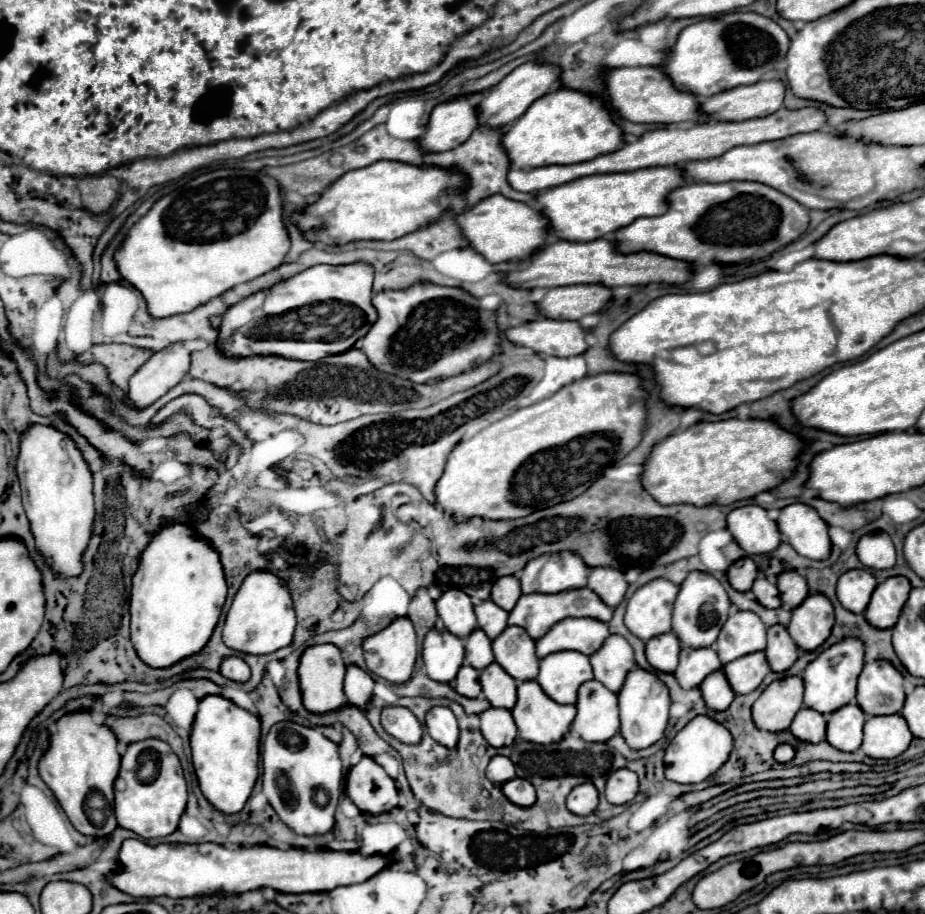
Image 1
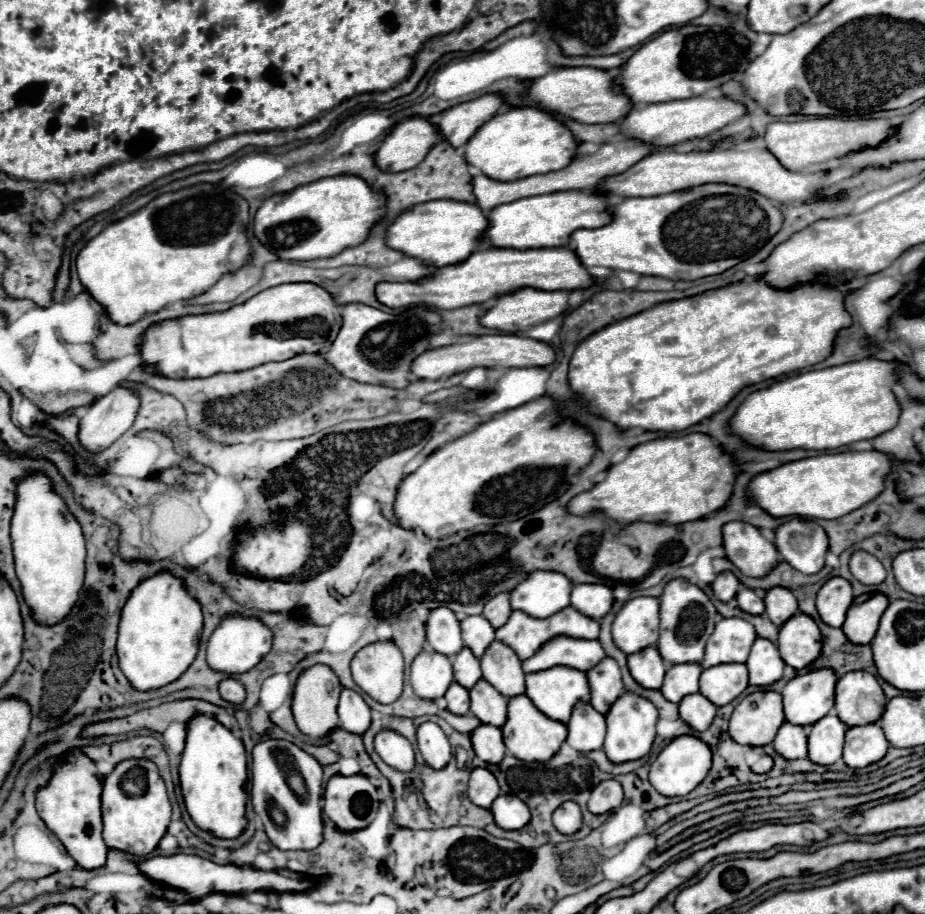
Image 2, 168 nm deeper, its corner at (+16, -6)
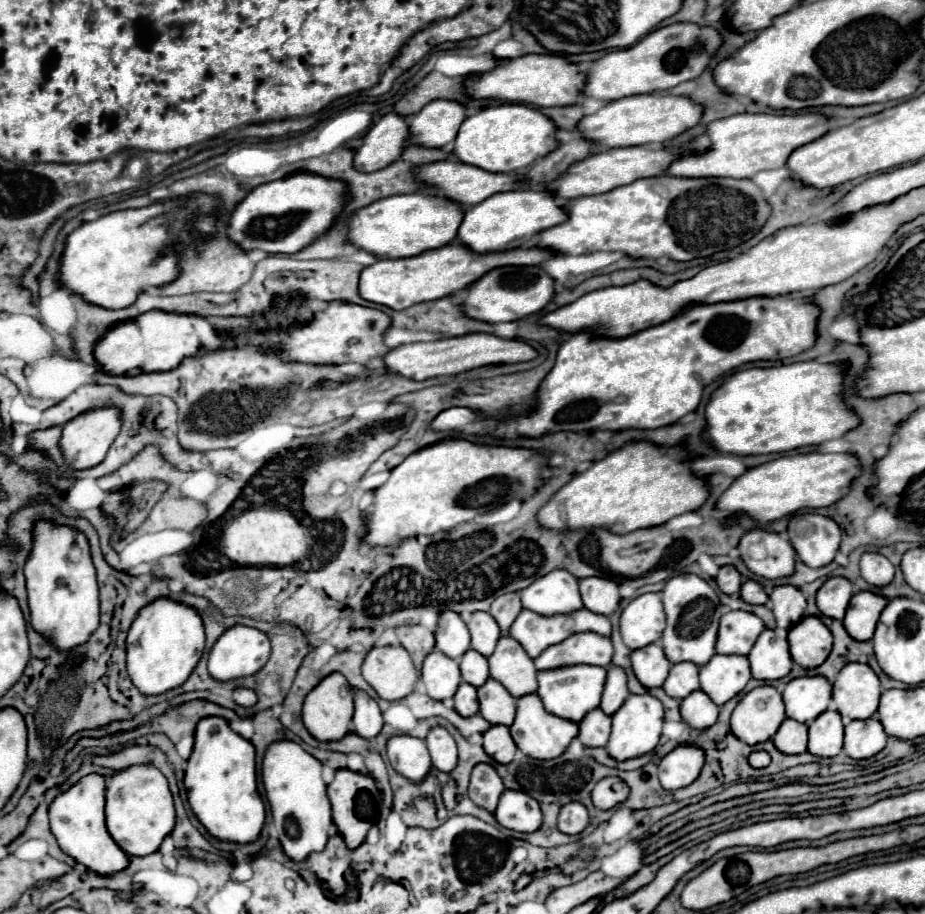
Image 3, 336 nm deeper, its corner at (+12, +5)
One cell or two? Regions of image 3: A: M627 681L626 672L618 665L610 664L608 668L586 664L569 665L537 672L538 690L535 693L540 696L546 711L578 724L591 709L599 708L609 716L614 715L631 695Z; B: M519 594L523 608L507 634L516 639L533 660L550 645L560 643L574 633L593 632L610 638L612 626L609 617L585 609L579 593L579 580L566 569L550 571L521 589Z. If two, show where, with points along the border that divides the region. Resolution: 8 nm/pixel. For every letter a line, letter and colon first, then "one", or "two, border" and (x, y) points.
A: two, border (607, 668), (603, 688), (599, 707)
B: two, border (583, 606), (570, 612), (550, 615), (539, 614), (528, 608), (522, 608)

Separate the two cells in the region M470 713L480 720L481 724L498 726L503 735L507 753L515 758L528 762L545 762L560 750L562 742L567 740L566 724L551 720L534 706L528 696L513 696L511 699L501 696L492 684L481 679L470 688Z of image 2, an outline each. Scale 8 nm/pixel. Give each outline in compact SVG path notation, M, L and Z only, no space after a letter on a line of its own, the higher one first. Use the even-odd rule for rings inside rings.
M481 679L470 688L470 713L480 720L481 724L491 724L502 728L507 720L509 699L501 696L492 684Z
M513 696L508 701L507 720L501 728L503 742L507 753L515 758L528 762L545 762L550 760L560 750L562 742L567 740L566 724L551 720L534 706L528 696Z

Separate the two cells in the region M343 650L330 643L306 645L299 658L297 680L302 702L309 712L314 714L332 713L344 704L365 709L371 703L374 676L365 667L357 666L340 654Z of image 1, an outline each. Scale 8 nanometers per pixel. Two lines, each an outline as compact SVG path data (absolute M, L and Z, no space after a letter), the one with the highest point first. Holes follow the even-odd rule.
M321 643L314 645L306 645L303 648L302 655L299 658L297 668L297 680L300 687L302 702L309 712L314 714L332 713L333 710L338 710L341 706L347 703L343 689L343 682L345 678L346 665L345 656L342 658L340 654L343 650L330 643Z
M348 659L345 665L343 689L347 703L356 706L357 709L365 709L371 703L375 688L374 676L365 667L357 666Z

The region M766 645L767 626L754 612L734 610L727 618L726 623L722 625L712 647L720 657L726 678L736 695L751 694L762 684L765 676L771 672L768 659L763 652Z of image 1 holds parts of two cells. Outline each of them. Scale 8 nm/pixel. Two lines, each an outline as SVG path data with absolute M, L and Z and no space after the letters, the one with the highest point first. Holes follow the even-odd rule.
M734 610L722 625L713 650L723 665L750 654L765 650L767 645L767 626L749 611Z
M751 652L723 665L726 678L736 695L751 694L771 672L765 652Z

